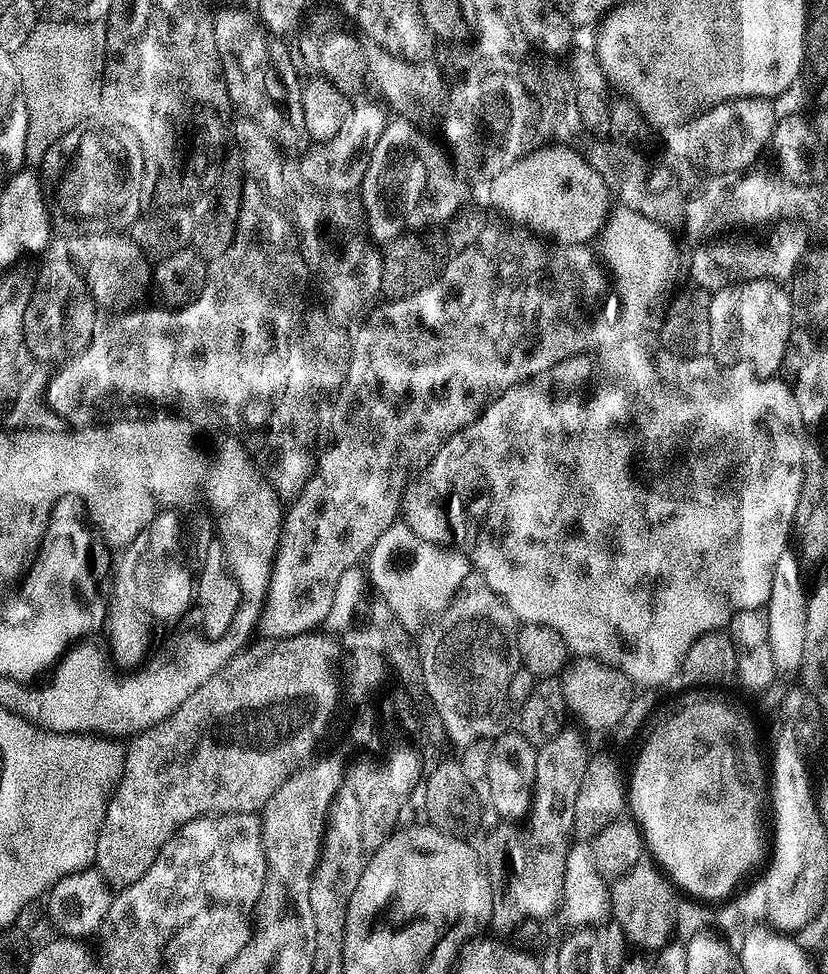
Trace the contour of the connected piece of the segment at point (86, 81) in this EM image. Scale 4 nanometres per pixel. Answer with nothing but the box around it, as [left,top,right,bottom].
[15,22,102,165]

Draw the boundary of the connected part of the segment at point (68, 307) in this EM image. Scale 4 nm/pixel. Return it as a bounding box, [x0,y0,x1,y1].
[24,263,98,365]

